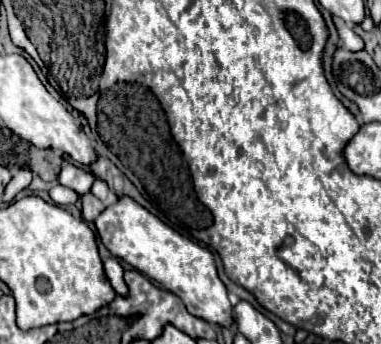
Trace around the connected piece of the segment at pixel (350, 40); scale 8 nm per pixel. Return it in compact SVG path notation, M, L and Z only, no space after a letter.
M334 17L334 25L336 25L340 39L348 51L362 51L364 49L364 41L354 33L354 29L350 25L342 23L342 19L338 19L338 17Z

